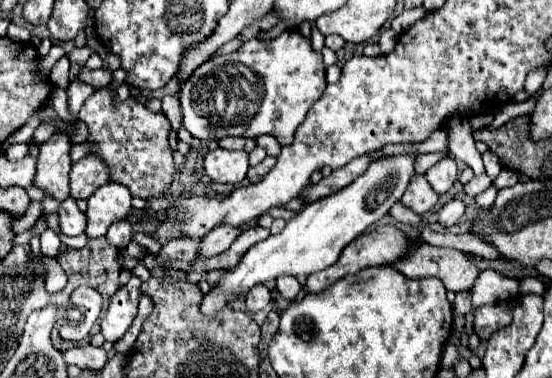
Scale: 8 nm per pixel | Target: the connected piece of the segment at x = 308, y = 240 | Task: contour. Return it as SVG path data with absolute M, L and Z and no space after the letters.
M397 153L375 159L363 175L359 175L351 185L339 189L339 193L305 205L279 235L269 235L265 241L253 245L243 255L241 263L223 275L213 291L205 295L201 311L205 315L213 315L227 307L229 301L233 301L237 295L245 295L251 287L269 279L277 279L279 275L311 275L331 267L339 259L339 253L345 245L349 245L375 221L387 215L393 203L403 197L411 177L415 175L417 155L419 153Z

